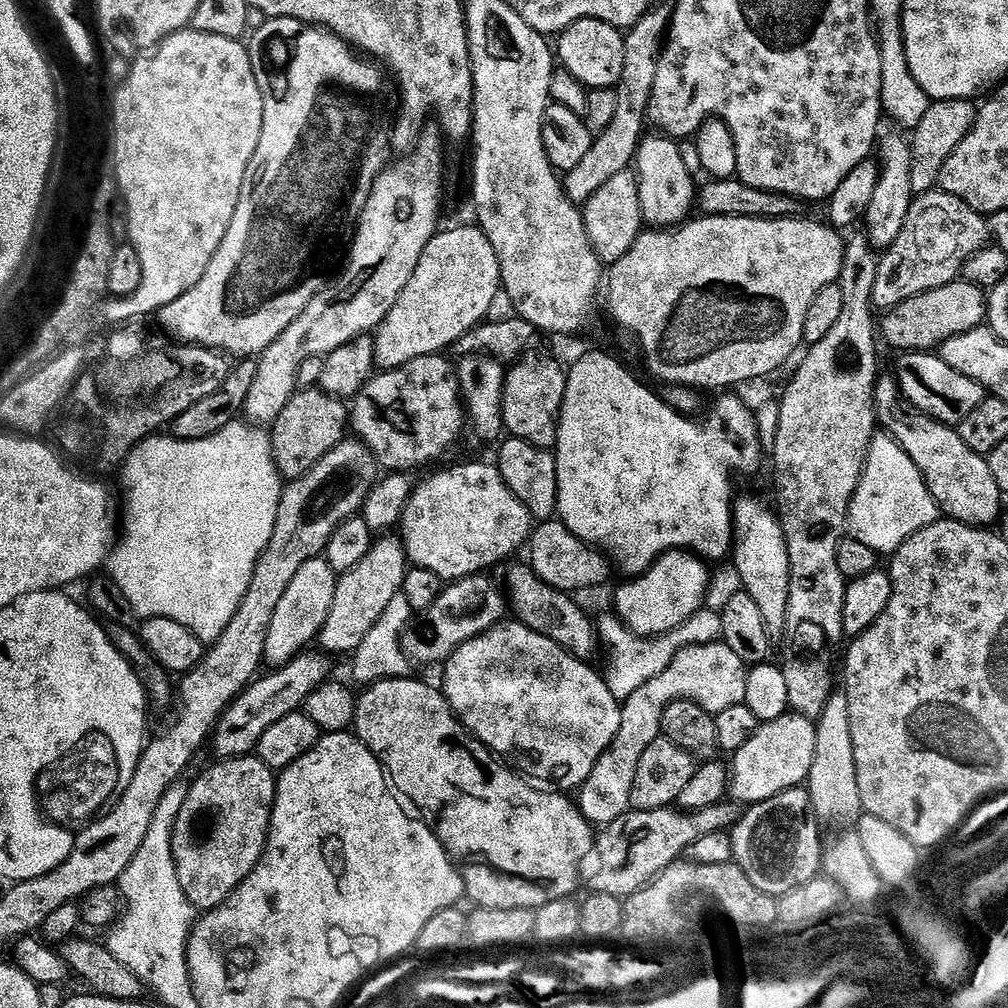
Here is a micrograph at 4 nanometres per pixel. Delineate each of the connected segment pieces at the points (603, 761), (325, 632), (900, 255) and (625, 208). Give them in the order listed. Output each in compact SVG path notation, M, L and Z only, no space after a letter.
M723 642L691 644L676 655L674 662L670 662L670 666L666 666L666 670L658 674L658 678L650 678L650 682L646 682L642 690L630 694L630 698L623 701L620 709L622 722L618 726L614 742L602 754L602 758L598 758L594 770L578 792L580 812L588 823L607 826L628 815L632 808L630 786L634 786L634 774L638 774L638 758L642 758L650 742L661 739L660 727L669 704L697 704L702 710L713 714L727 710L730 706L744 703L747 677L748 668L742 658L738 658L738 654L730 650L730 646Z
M399 537L377 539L370 553L352 571L343 573L335 588L329 616L320 631L318 640L327 653L353 653L368 632L375 626L392 598L403 589L408 571L407 556Z
M949 192L919 193L912 201L897 241L879 259L878 278L874 278L873 309L887 310L918 294L946 286L963 273L964 264L972 256L989 244L990 224L985 213L975 212L962 202L962 198Z
M635 171L614 174L606 186L598 189L583 205L584 228L588 232L588 241L596 256L605 265L611 266L621 260L634 246L644 224L644 215L640 213L640 185Z

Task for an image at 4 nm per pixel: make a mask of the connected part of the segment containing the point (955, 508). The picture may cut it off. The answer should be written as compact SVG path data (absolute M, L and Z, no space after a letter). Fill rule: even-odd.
M881 375L876 382L876 414L879 423L882 425L883 431L898 441L902 450L906 450L906 454L910 454L914 466L918 466L918 470L923 474L930 494L940 505L941 513L945 517L975 528L991 529L995 525L992 523L1000 516L1002 495L998 483L994 480L994 474L990 472L987 459L981 453L970 450L970 446L966 446L966 442L962 442L959 431L953 425L942 424L939 420L915 410L904 412L903 407L905 408L905 405L898 399L898 388L895 381Z

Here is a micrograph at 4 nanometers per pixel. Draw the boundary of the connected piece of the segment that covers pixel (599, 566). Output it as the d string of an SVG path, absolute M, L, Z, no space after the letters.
M553 518L537 523L530 537L532 560L530 566L554 590L569 594L580 594L583 588L596 588L608 580L610 561L599 548L582 542L564 525L559 518Z

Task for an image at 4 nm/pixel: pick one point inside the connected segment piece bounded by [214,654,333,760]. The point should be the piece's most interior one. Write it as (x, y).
(268, 699)

